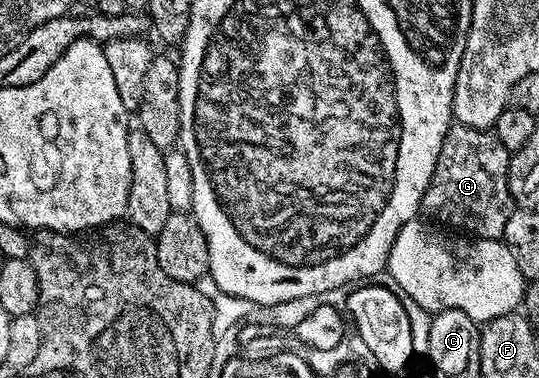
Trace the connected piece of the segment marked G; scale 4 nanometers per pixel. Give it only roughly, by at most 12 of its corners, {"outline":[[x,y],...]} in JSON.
{"outline":[[452,125],[422,213],[502,239],[512,151]]}

